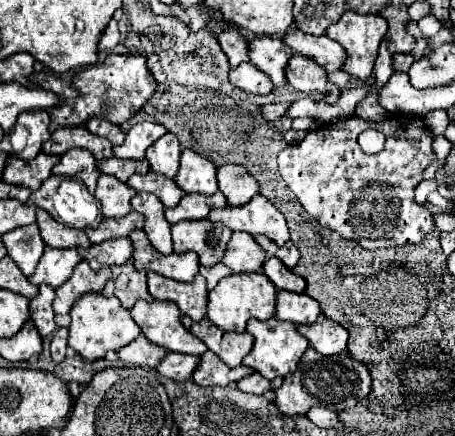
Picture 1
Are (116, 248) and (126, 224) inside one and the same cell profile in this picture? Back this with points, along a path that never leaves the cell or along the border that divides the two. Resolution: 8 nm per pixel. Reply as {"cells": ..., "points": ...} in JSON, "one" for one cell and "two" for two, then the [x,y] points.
{"cells":"two","points":[[92,244],[102,243],[103,241],[118,239],[121,237],[129,238]]}

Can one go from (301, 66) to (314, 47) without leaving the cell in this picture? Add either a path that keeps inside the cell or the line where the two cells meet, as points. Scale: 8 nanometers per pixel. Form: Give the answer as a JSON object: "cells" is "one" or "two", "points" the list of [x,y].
{"cells":"two","points":[[294,53],[312,57],[328,73]]}

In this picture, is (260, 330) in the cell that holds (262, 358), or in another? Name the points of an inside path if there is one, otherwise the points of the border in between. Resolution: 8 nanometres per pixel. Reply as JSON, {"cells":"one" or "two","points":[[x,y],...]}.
{"cells":"one","points":[[259,344]]}

